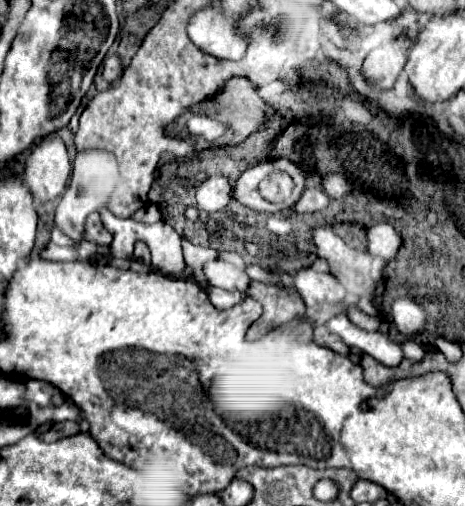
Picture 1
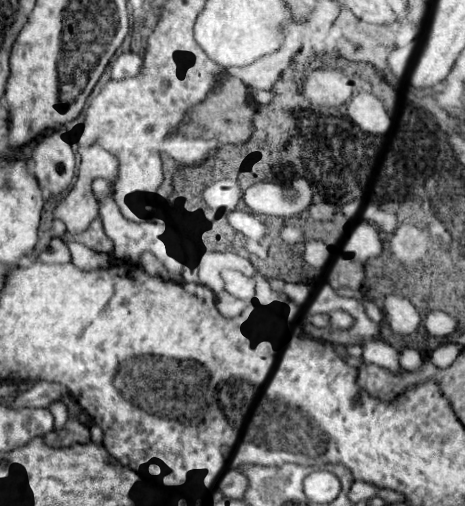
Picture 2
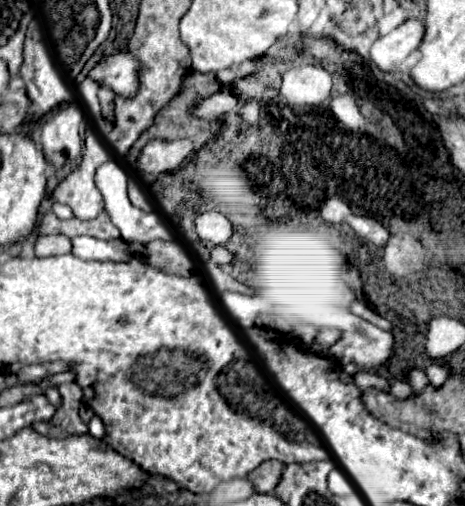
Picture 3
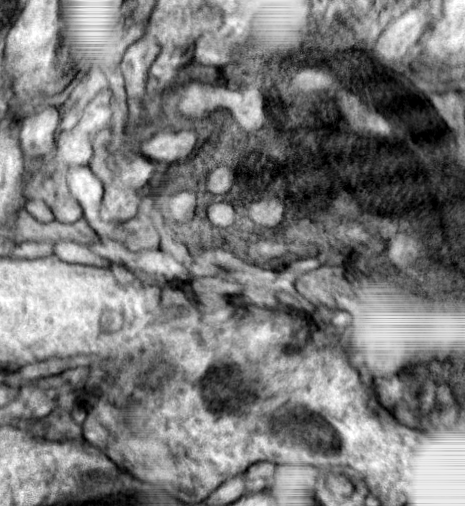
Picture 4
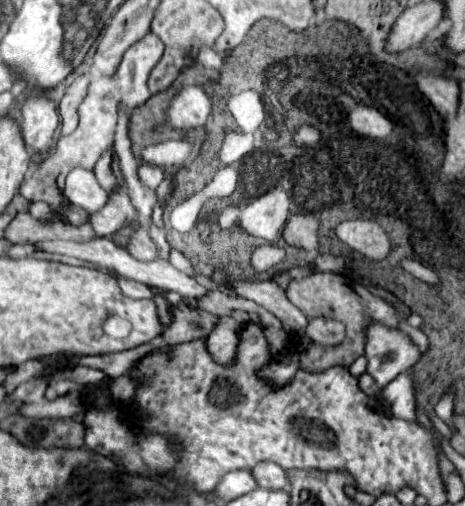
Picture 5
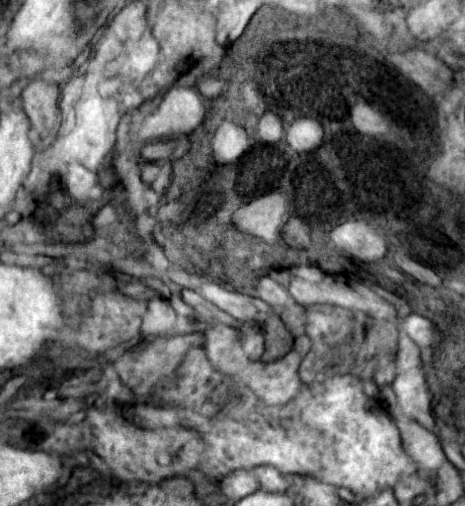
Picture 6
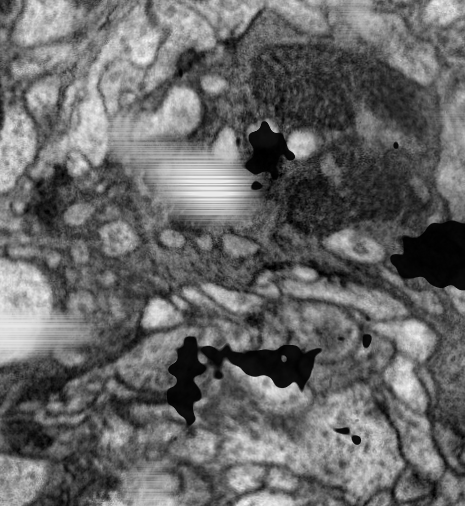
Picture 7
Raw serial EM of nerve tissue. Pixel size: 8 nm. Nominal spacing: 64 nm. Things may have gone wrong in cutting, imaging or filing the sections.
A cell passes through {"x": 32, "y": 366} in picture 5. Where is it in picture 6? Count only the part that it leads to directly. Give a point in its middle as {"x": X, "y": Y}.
{"x": 9, "y": 392}

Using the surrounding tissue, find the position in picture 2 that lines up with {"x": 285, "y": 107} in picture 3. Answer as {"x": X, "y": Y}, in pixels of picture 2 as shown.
{"x": 304, "y": 108}

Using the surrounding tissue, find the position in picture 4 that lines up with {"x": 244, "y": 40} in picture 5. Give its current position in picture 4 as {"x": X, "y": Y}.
{"x": 246, "y": 31}

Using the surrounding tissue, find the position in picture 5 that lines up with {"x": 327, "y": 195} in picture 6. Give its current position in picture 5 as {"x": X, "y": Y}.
{"x": 327, "y": 194}

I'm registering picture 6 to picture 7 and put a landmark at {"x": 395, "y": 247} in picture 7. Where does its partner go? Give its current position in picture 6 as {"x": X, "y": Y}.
{"x": 392, "y": 242}

